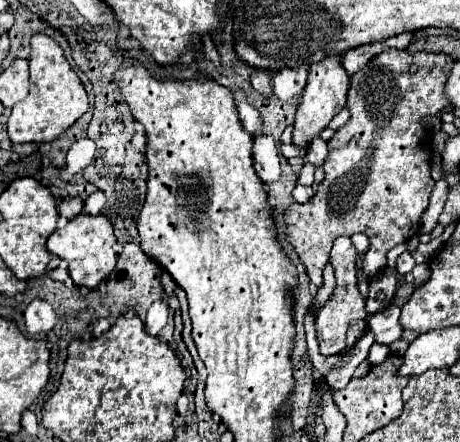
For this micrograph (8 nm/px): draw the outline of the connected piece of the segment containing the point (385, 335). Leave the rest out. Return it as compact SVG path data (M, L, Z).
M390 304L382 312L366 318L366 324L372 330L372 334L376 336L378 344L388 344L390 346L392 342L396 342L400 338L402 326L400 326L398 318L400 318L400 308L394 306L394 304Z

